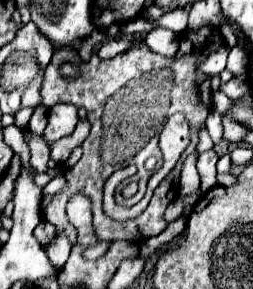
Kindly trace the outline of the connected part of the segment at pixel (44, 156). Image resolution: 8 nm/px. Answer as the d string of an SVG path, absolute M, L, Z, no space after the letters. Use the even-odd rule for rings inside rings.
M33 136L29 140L29 150L31 150L31 164L39 166L39 172L47 172L49 146L43 144L43 138L41 136Z

